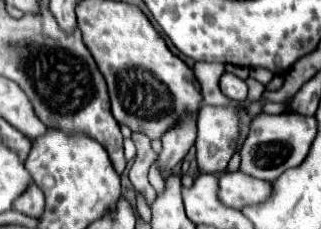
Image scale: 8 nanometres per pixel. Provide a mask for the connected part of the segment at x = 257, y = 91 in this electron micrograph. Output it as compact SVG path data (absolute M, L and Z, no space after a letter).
M248 78L246 82L248 82L248 88L250 88L250 90L248 90L248 98L246 98L246 100L248 100L248 102L256 102L256 100L260 100L266 88L264 88L260 82L250 80L250 78Z

